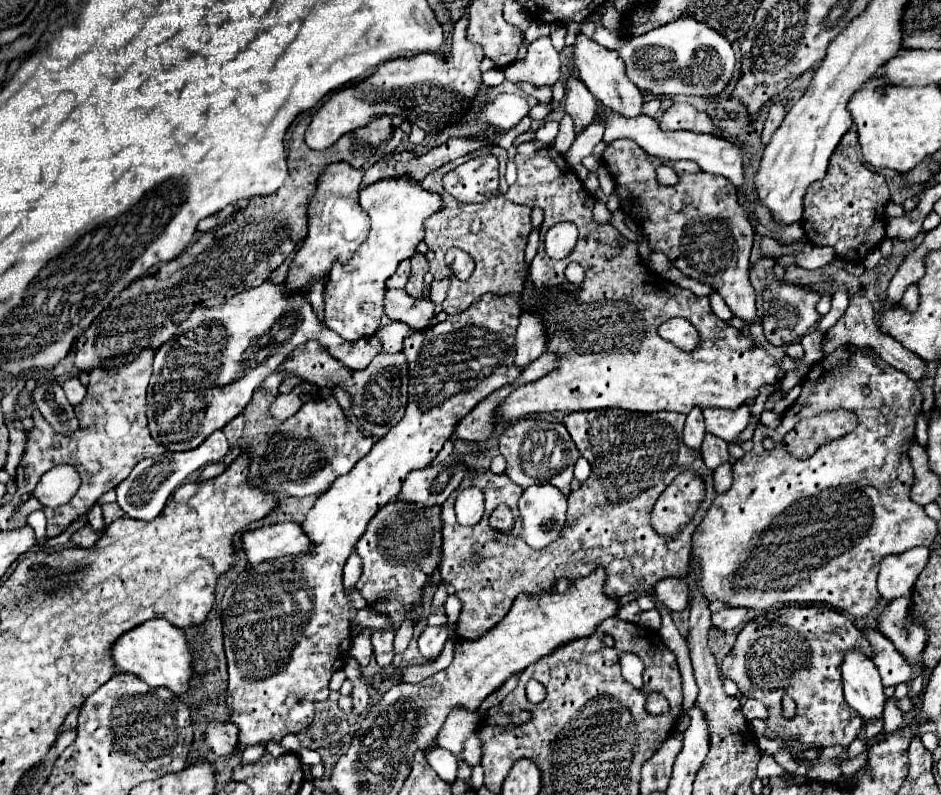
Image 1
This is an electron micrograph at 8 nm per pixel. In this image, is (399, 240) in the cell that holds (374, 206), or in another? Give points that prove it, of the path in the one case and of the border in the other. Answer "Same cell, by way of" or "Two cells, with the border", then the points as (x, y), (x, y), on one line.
Same cell, by way of (390, 222)

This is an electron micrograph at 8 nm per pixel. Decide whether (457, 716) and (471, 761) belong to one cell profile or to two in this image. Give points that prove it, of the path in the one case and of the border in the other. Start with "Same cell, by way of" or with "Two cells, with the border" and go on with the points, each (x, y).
Two cells, with the border (460, 755), (464, 741), (474, 732), (475, 726), (481, 723)

